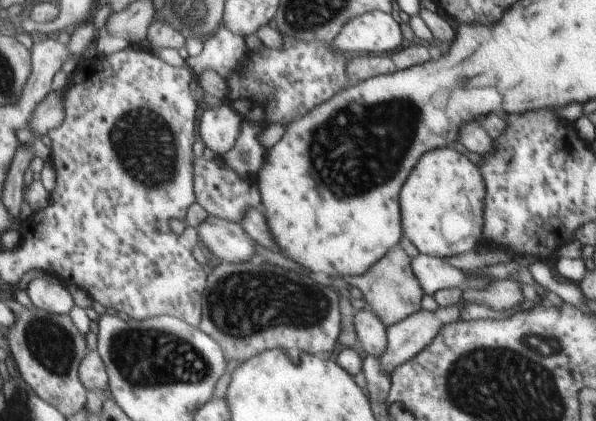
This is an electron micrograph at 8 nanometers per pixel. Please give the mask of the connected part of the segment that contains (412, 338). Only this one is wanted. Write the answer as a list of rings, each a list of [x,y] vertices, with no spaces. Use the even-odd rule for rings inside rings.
[[[461,299],[461,301],[452,306],[439,307],[433,311],[425,310],[422,307],[417,313],[406,317],[398,324],[389,326],[387,330],[387,349],[379,357],[382,363],[382,370],[391,373],[396,367],[403,365],[403,363],[415,357],[415,354],[425,349],[439,335],[444,326],[456,324],[459,320],[463,320],[462,310],[464,309],[464,303],[468,302]]]

